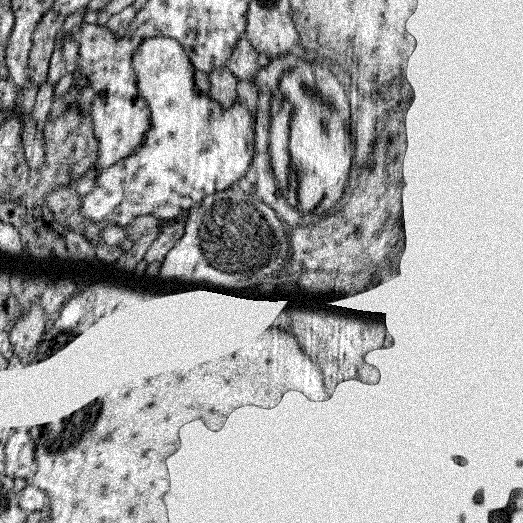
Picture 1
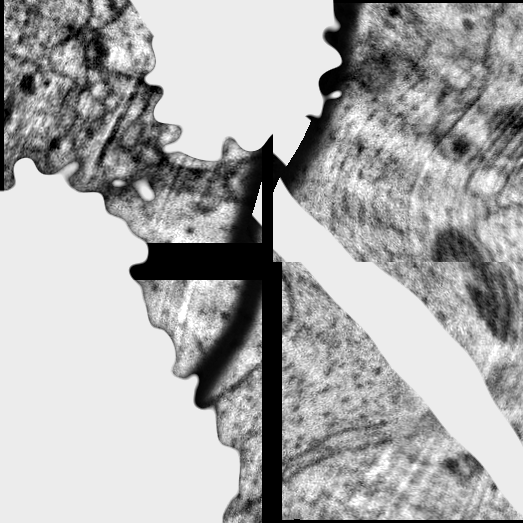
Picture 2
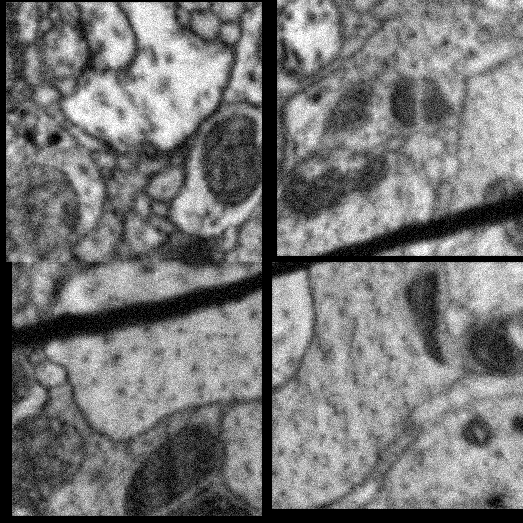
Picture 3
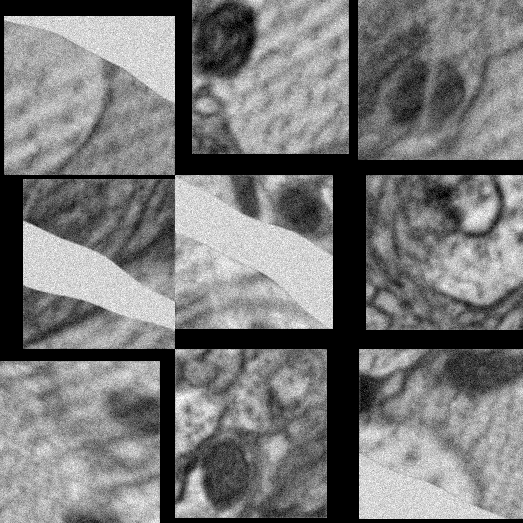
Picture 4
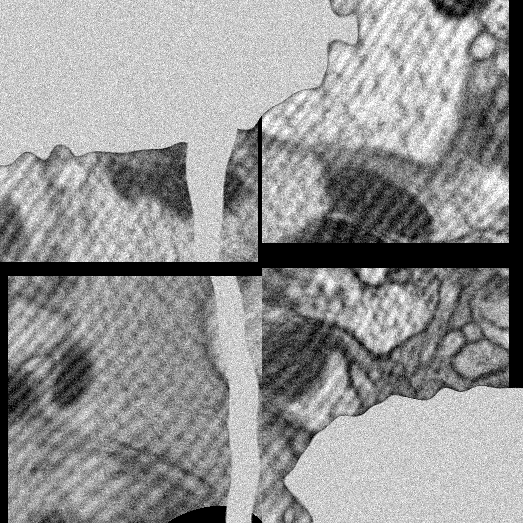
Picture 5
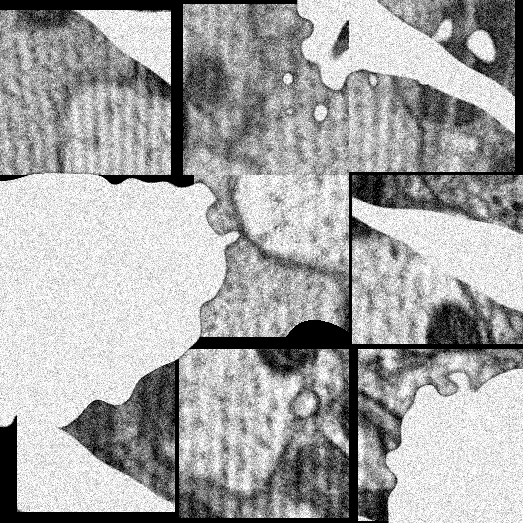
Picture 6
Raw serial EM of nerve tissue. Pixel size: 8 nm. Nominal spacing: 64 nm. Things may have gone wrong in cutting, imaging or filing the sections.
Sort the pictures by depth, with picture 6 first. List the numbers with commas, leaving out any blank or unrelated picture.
6, 5, 4, 3, 1, 2

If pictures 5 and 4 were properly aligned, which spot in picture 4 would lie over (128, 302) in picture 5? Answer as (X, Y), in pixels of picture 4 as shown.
(15, 469)

